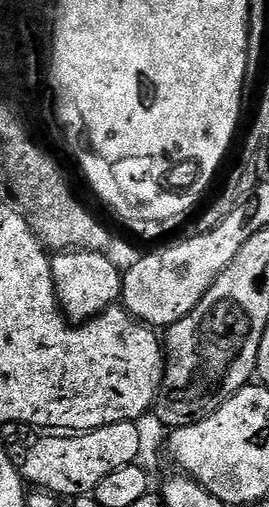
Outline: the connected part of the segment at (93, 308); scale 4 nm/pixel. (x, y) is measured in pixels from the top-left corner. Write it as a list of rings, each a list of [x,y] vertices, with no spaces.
[[[57,252],[51,257],[51,276],[56,303],[65,320],[73,325],[92,320],[100,312],[113,307],[121,297],[122,272],[107,256],[93,252]]]

